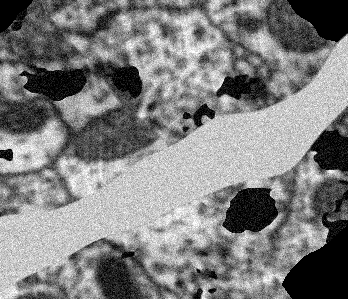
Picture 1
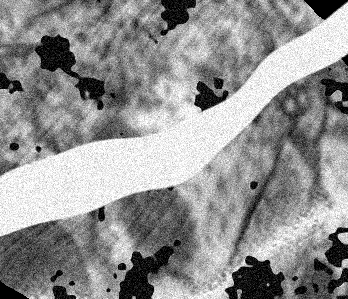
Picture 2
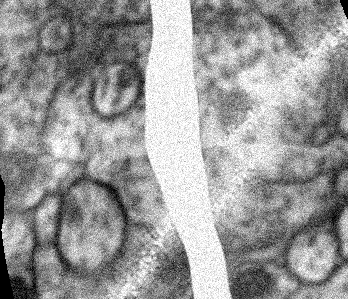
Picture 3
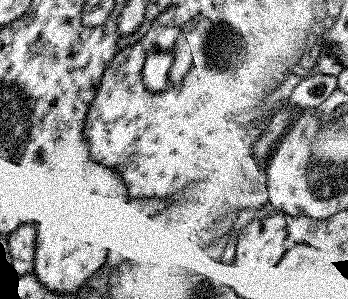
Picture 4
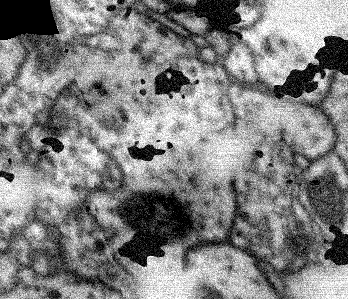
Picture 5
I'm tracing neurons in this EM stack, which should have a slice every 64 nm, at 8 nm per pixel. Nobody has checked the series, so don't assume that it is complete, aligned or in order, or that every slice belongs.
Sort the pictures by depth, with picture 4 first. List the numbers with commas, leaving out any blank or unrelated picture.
4, 3, 5, 2, 1

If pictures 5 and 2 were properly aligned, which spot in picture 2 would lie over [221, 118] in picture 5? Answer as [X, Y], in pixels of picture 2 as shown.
[262, 168]

